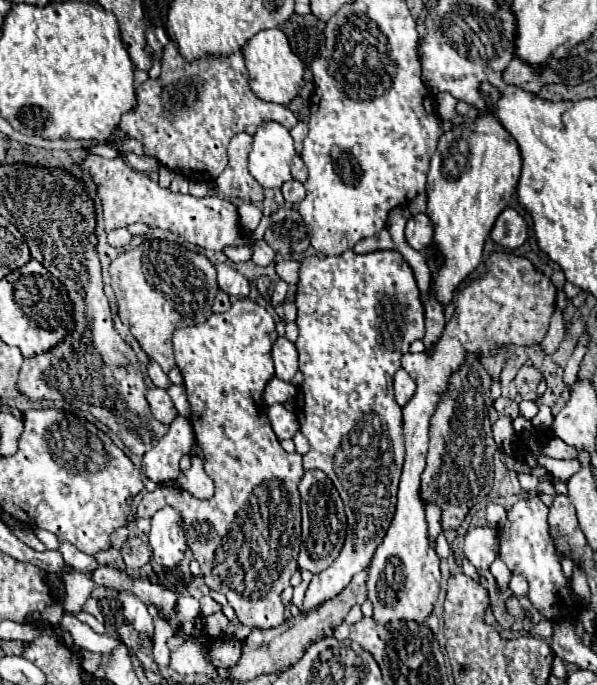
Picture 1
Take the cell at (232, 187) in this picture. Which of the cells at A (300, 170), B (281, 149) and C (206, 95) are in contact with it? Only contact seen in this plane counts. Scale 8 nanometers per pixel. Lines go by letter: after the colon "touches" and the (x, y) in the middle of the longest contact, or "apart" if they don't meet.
A: apart
B: touches (247, 167)
C: touches (226, 150)

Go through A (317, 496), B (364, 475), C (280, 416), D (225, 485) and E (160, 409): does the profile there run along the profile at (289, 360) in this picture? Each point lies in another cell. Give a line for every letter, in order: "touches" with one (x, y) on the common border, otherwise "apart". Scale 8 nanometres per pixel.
A: apart
B: touches (298, 355)
C: apart
D: touches (271, 356)
E: apart

